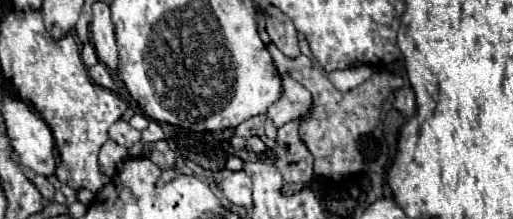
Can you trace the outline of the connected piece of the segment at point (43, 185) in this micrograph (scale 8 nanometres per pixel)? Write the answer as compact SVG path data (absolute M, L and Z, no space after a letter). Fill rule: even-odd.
M36 175L36 177L32 179L32 183L38 187L38 191L42 193L42 197L44 197L46 201L52 201L52 197L54 197L54 187L50 185L50 181L48 181L46 177Z

